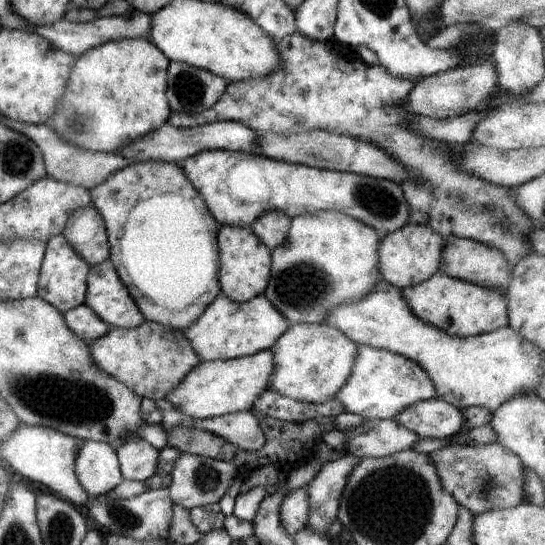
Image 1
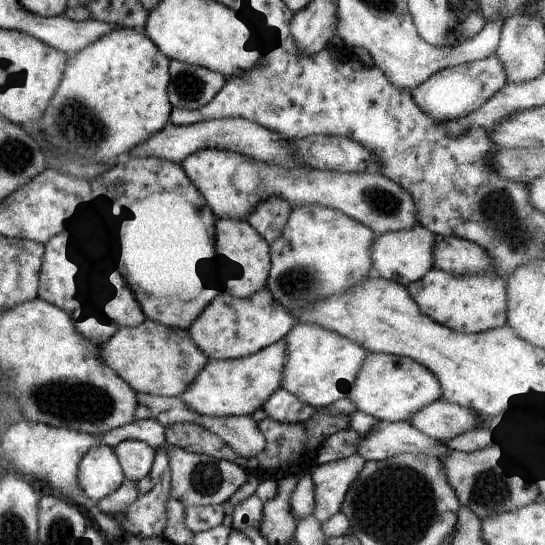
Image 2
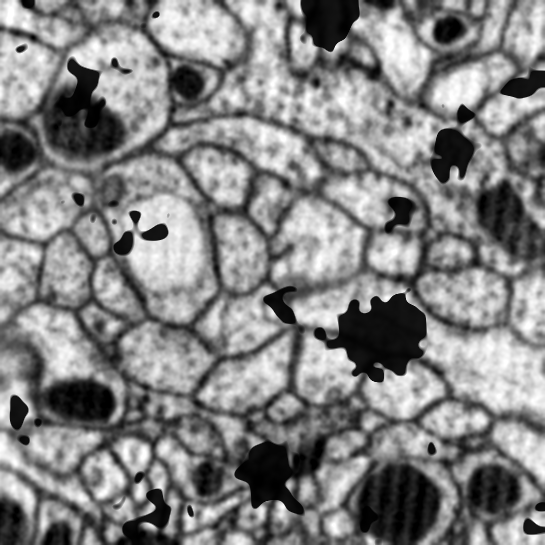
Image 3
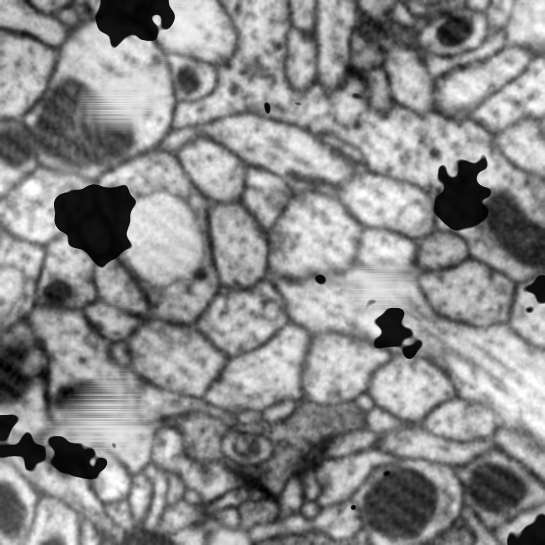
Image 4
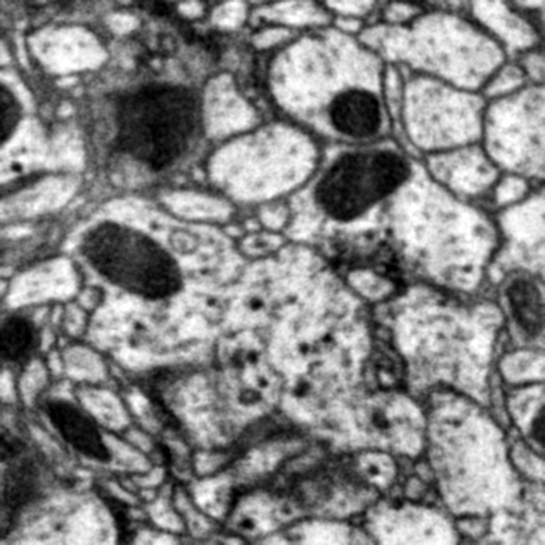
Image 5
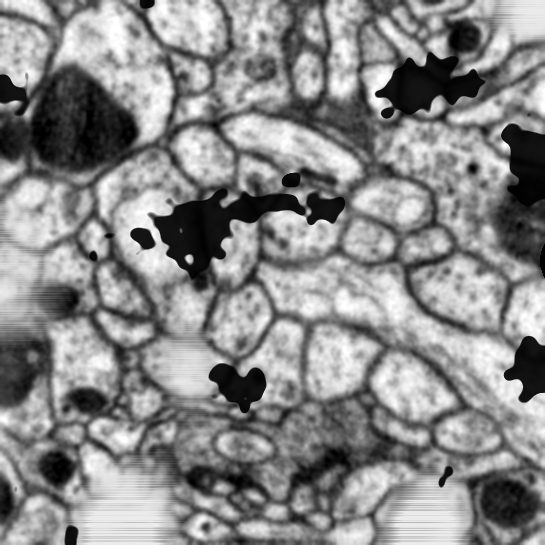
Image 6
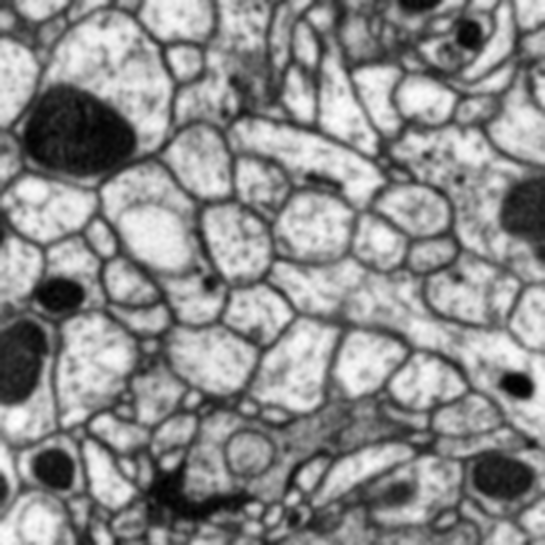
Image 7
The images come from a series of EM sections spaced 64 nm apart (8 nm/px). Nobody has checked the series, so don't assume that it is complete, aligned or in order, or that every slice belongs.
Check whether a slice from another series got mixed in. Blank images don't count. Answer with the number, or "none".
5

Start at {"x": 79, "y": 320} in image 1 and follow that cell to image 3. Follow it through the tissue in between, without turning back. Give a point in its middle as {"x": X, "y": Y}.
{"x": 102, "y": 327}

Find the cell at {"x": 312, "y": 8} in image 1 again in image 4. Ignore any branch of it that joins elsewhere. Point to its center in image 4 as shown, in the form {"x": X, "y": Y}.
{"x": 301, "y": 54}

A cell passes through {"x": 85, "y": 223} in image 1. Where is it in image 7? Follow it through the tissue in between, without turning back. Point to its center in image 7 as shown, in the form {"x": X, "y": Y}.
{"x": 100, "y": 238}

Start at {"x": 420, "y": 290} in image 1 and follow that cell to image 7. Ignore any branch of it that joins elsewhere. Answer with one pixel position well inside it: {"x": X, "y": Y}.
{"x": 468, "y": 291}

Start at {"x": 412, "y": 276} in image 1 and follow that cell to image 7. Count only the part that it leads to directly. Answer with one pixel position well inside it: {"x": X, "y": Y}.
{"x": 377, "y": 244}

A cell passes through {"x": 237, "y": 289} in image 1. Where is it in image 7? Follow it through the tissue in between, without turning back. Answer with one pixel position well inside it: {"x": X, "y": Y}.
{"x": 237, "y": 241}

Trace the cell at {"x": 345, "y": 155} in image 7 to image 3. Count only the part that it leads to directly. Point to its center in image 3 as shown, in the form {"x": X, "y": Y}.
{"x": 287, "y": 154}

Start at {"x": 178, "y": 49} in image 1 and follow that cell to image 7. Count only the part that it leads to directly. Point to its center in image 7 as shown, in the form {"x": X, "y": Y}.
{"x": 175, "y": 10}

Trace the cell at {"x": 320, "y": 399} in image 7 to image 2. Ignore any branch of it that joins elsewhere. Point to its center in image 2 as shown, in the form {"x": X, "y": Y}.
{"x": 222, "y": 388}

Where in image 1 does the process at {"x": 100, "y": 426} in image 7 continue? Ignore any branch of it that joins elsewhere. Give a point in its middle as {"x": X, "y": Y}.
{"x": 138, "y": 461}

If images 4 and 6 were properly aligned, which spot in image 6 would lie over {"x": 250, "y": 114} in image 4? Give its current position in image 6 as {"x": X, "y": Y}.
{"x": 250, "y": 112}

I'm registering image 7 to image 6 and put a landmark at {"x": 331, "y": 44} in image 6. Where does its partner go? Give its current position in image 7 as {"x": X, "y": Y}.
{"x": 318, "y": 46}

